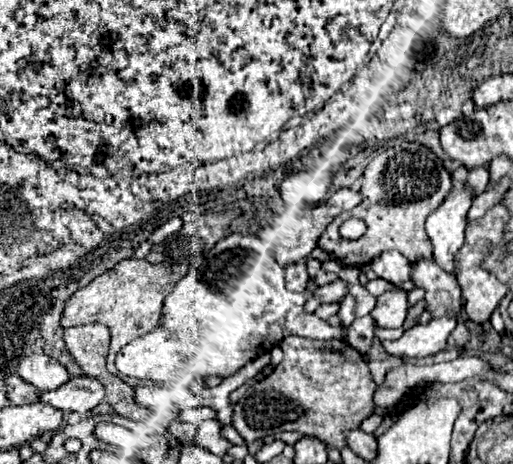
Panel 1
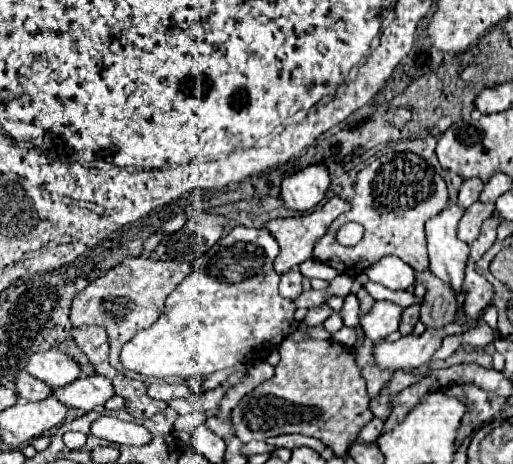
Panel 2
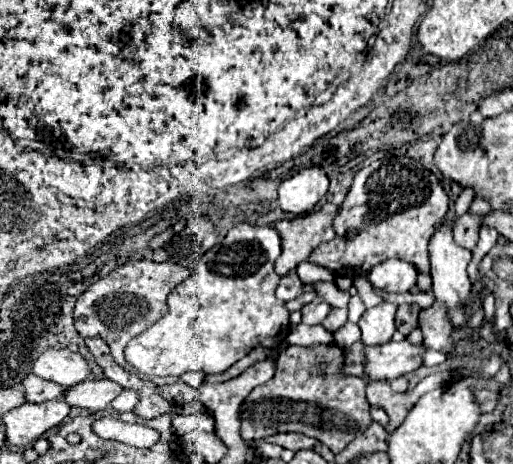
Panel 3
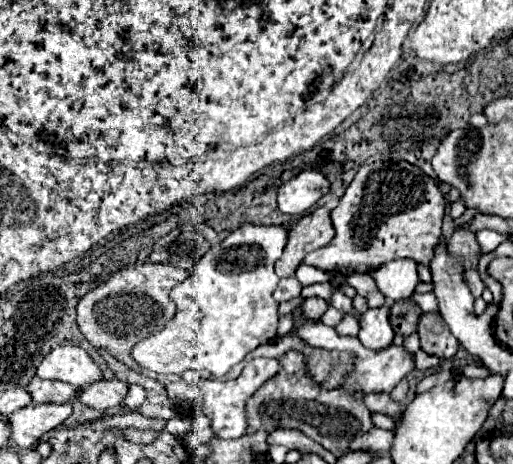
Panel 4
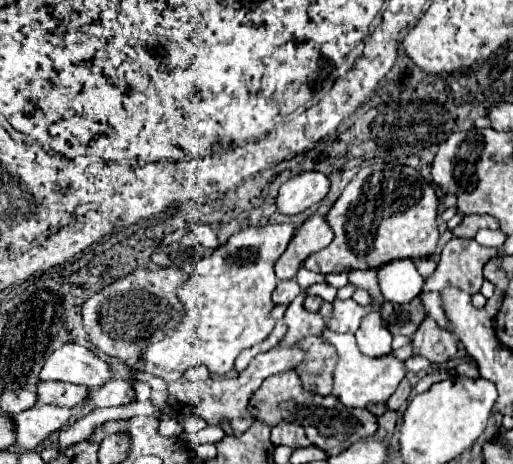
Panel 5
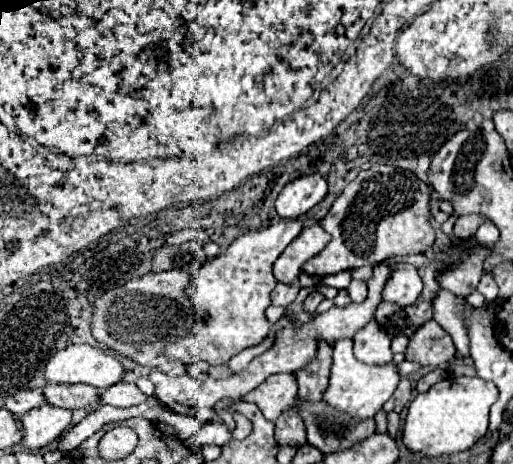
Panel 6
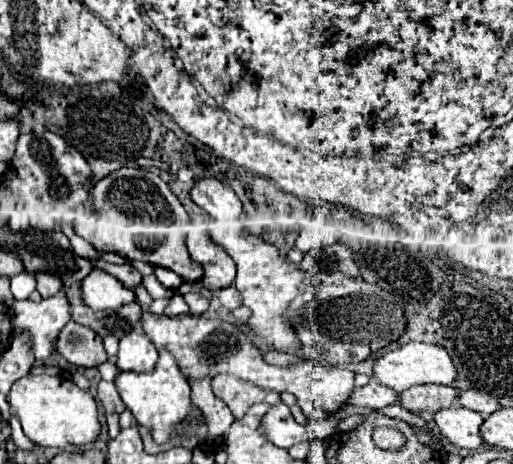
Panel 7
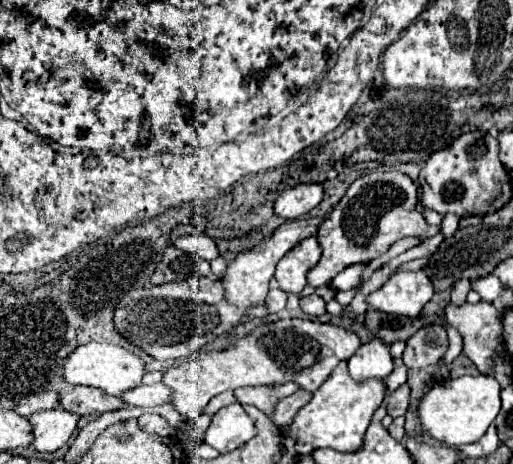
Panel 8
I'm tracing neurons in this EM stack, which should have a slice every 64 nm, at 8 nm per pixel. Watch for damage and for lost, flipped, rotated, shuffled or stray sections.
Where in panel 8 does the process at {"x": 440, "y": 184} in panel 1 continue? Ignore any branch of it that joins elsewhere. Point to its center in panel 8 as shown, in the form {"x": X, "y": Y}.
{"x": 380, "y": 208}

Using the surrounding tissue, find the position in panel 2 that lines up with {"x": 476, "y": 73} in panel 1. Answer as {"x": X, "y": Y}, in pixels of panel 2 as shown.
{"x": 473, "y": 77}

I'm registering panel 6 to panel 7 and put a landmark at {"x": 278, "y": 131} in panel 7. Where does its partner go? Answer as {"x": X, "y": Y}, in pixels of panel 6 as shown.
{"x": 238, "y": 131}

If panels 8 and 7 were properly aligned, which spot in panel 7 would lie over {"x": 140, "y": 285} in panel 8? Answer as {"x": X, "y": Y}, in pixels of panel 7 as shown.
{"x": 368, "y": 285}

